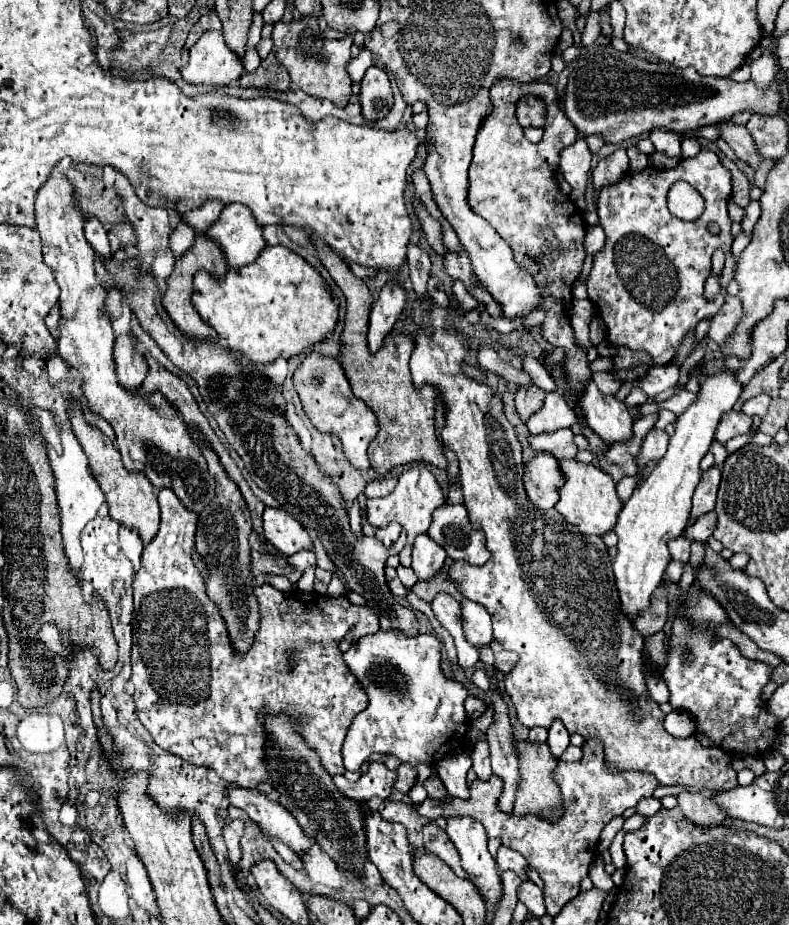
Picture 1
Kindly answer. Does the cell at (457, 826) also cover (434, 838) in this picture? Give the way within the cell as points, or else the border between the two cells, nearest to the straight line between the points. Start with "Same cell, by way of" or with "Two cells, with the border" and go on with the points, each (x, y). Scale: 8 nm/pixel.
Two cells, with the border (445, 829), (450, 841), (454, 843), (458, 850), (462, 867), (467, 871), (468, 877)

